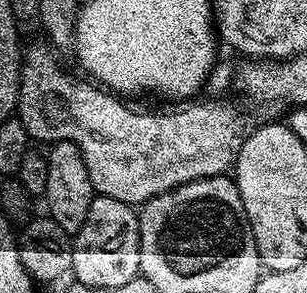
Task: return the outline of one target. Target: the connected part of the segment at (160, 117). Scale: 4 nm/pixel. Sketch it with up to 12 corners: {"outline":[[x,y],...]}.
{"outline":[[21,58],[17,117],[77,144],[96,195],[138,207],[232,169],[247,118],[168,114]]}

